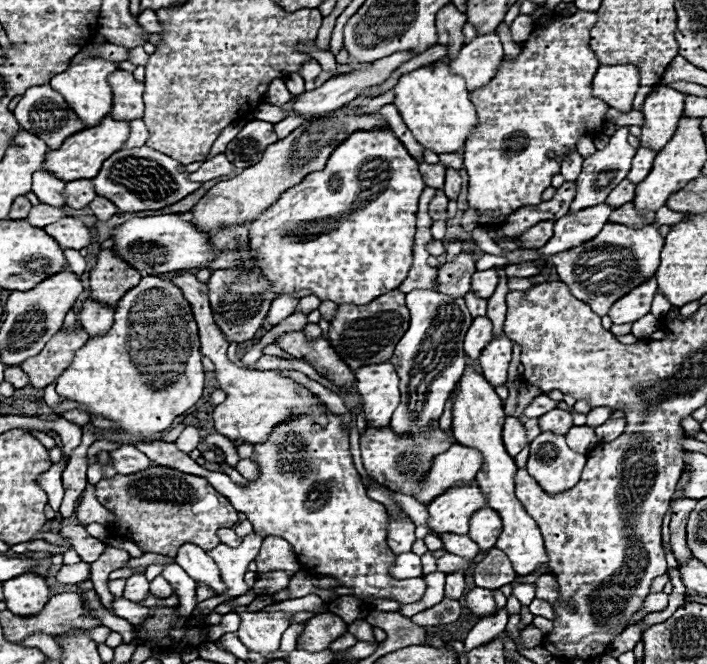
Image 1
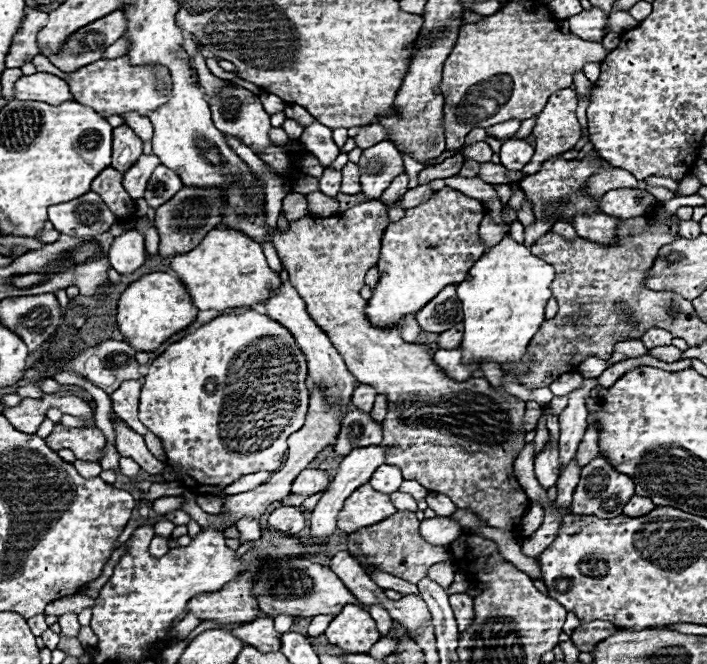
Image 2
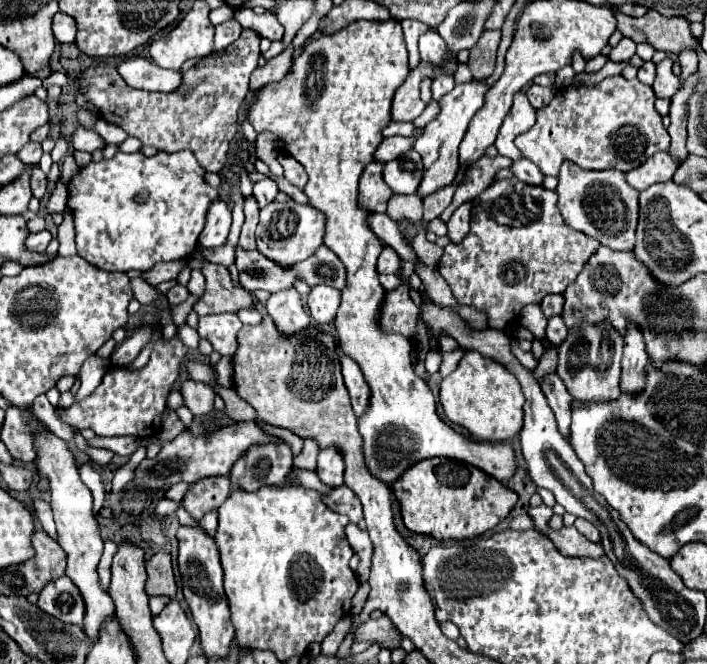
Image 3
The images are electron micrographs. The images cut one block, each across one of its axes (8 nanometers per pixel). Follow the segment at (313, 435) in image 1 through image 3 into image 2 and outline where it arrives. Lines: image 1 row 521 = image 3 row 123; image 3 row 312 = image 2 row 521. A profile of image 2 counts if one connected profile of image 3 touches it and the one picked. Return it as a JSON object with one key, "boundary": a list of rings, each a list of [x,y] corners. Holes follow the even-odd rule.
{"boundary":[[[364,484],[350,494],[342,512],[338,512],[338,528],[346,534],[352,534],[360,528],[386,520],[394,512],[398,510],[392,506],[388,494],[376,492],[370,484]]]}

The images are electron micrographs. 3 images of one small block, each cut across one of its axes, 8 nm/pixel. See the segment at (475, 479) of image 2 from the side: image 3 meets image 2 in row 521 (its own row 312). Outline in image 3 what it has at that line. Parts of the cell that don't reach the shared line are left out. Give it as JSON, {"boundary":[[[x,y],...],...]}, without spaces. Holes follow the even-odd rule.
{"boundary":[[[510,178],[510,180],[498,180],[486,192],[482,192],[474,202],[476,204],[474,204],[474,212],[472,212],[472,228],[470,228],[468,236],[462,240],[462,244],[460,242],[448,244],[444,248],[444,254],[438,262],[438,272],[452,288],[452,294],[458,300],[458,304],[474,306],[476,310],[484,312],[488,316],[490,328],[506,330],[510,326],[510,322],[520,316],[524,306],[542,302],[542,298],[546,294],[558,294],[558,292],[562,294],[566,290],[566,286],[570,282],[574,282],[574,278],[582,272],[586,258],[590,258],[600,248],[600,244],[594,242],[594,238],[588,238],[586,234],[576,232],[574,228],[566,226],[566,222],[558,210],[558,194],[554,190],[546,190],[542,186],[526,186],[526,184],[520,186],[520,182],[516,178]],[[500,200],[506,200],[506,216],[512,216],[514,220],[522,220],[522,222],[518,222],[518,226],[500,224],[494,218],[494,214],[496,214],[494,206]]]}

